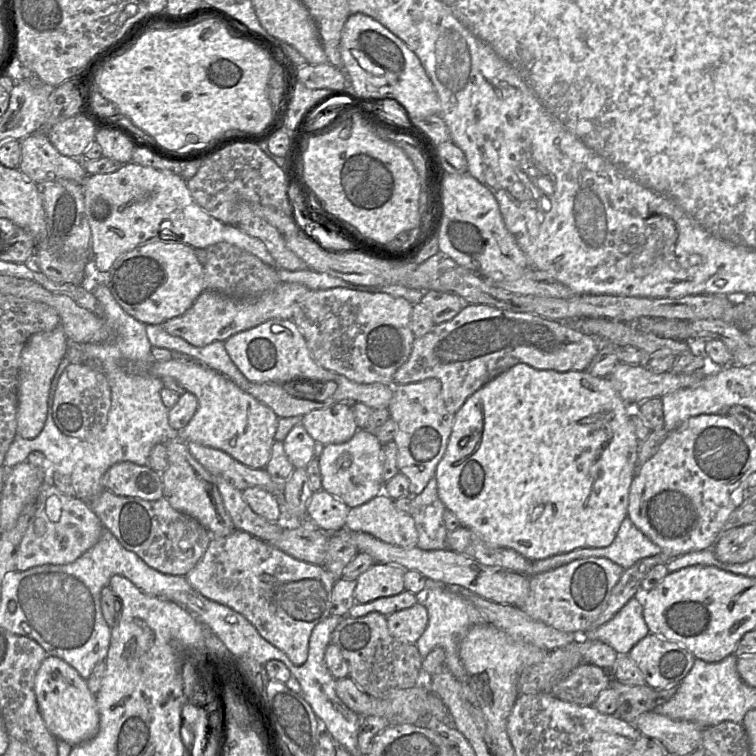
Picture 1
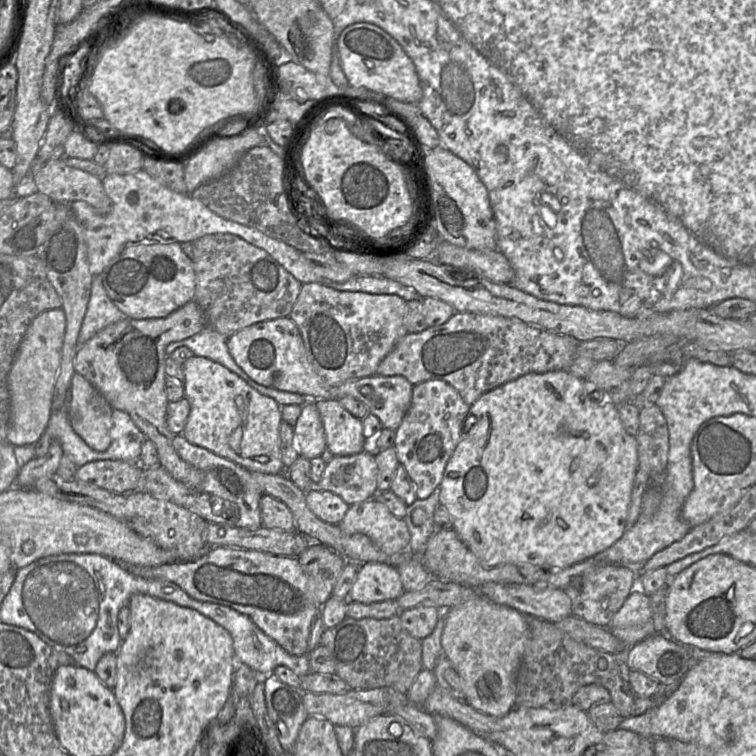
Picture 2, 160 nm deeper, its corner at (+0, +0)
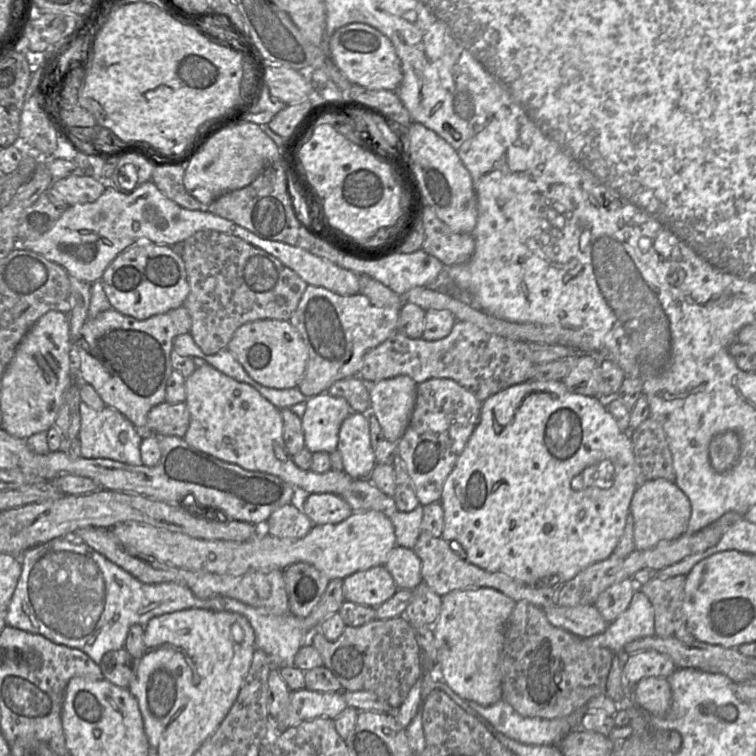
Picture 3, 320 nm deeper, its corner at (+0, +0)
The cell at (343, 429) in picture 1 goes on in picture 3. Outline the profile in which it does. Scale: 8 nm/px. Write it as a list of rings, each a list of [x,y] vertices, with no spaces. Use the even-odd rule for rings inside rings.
[[[352,412],[342,423],[337,450],[341,453],[343,470],[353,479],[369,478],[377,465],[375,449],[371,444],[369,414]]]

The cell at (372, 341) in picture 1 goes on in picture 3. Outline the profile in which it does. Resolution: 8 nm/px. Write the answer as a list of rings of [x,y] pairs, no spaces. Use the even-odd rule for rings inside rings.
[[[308,285],[289,320],[301,335],[308,350],[306,371],[297,388],[306,398],[310,398],[327,393],[328,388],[340,379],[358,376],[365,354],[398,331],[399,318],[400,309],[376,306],[364,294],[340,295],[323,287]]]

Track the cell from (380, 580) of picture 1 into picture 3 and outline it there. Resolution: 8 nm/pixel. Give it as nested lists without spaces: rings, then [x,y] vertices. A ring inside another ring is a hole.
[[[385,565],[362,570],[343,579],[343,594],[347,601],[377,608],[392,598],[399,587]]]

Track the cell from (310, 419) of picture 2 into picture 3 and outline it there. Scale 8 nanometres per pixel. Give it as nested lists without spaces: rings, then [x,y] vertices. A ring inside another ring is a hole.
[[[321,393],[305,401],[306,410],[301,418],[305,448],[311,453],[332,453],[337,450],[339,431],[352,411],[343,397]]]

